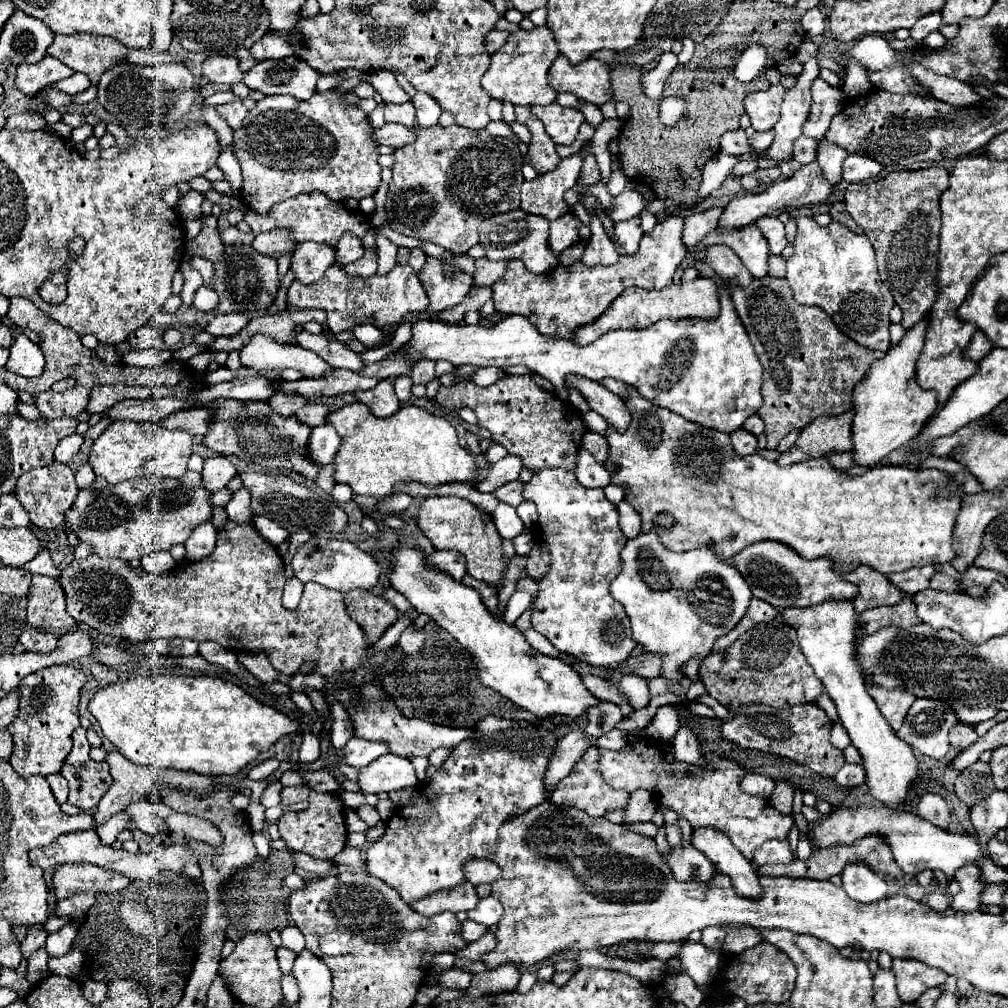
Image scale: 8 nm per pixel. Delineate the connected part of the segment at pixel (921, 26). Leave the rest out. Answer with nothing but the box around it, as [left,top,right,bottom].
[911,12,941,42]

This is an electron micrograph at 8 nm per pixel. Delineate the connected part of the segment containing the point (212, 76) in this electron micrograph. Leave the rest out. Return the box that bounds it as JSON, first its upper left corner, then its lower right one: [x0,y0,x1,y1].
[203,56,243,84]

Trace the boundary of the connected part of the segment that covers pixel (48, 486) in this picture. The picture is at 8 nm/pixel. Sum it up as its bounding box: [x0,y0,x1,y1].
[15,462,77,528]

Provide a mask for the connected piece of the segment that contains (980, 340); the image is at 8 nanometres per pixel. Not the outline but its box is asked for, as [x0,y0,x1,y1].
[967,330,995,362]

